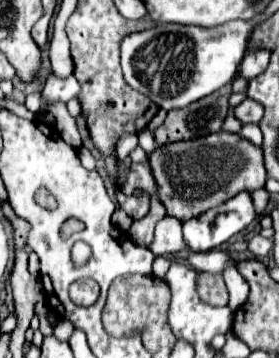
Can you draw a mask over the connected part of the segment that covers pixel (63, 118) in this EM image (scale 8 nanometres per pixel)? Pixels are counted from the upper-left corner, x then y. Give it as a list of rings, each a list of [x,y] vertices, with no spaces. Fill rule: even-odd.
[[[48,103],[46,113],[54,115],[56,119],[56,129],[62,135],[62,139],[70,145],[74,145],[76,149],[82,145],[80,141],[80,133],[76,129],[76,121],[70,117],[70,113],[66,111],[66,103]]]

